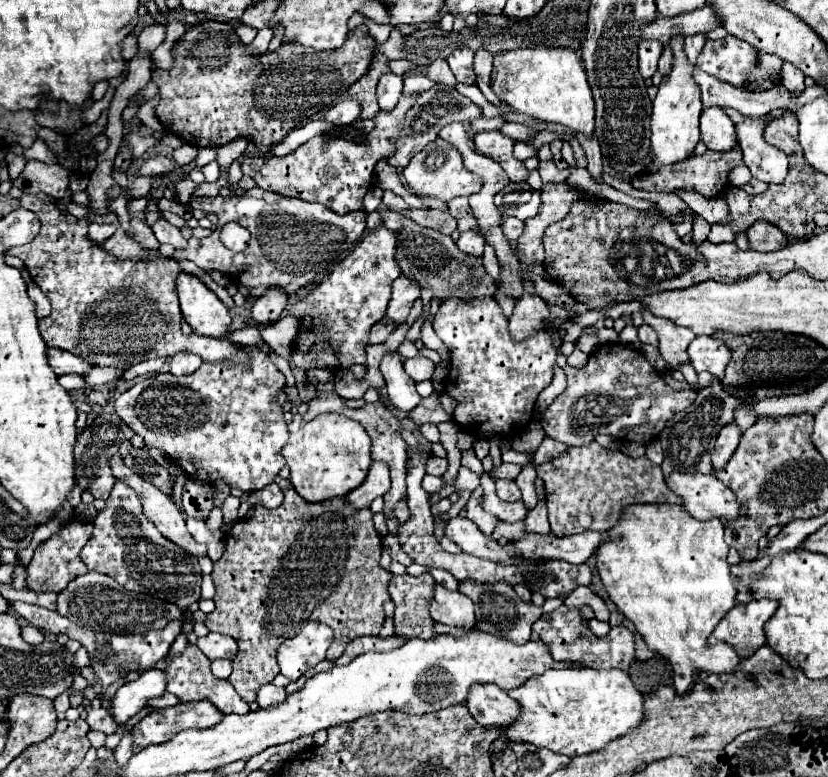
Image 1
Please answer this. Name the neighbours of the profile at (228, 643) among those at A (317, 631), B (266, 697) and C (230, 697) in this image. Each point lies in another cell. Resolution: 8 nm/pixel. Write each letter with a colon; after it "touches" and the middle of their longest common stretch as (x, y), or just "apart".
A: apart
B: apart
C: touches (203, 653)

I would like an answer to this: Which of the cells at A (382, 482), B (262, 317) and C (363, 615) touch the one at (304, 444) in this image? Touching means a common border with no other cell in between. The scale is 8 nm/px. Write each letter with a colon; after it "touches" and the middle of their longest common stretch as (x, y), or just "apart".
A: touches (363, 479)
B: apart
C: touches (311, 501)

